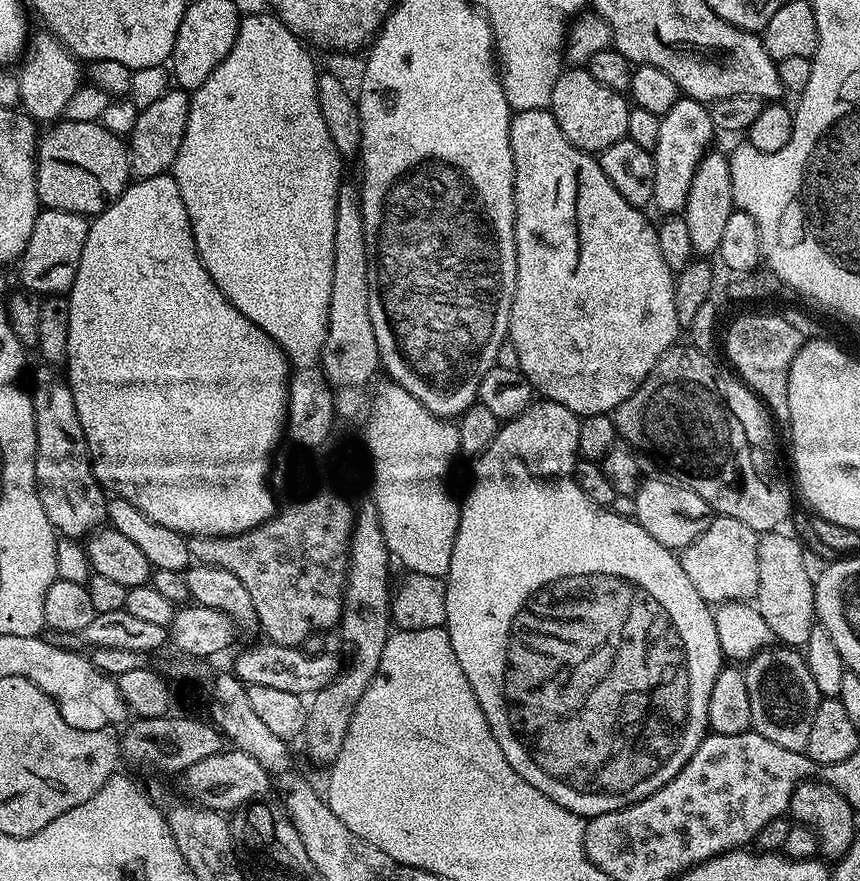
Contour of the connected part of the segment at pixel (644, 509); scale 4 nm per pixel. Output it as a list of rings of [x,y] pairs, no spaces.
[[[668,478],[660,479],[664,480],[645,479],[641,483],[634,497],[634,519],[644,527],[646,534],[650,534],[650,538],[654,538],[654,542],[673,550],[683,550],[706,531],[714,513],[706,501],[694,494],[692,488],[685,488],[683,484]]]

